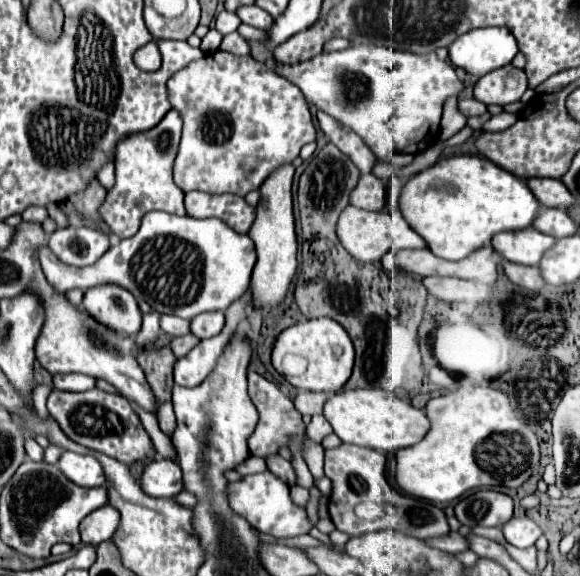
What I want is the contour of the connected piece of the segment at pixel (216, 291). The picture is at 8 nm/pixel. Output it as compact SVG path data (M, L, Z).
M155 210L143 218L133 238L113 244L93 266L67 266L57 260L49 246L39 250L39 260L55 292L65 294L71 288L85 292L99 284L115 284L127 288L137 302L147 302L159 314L191 320L201 312L225 312L231 302L243 296L255 266L255 246L249 236L237 234L217 218L197 220Z

